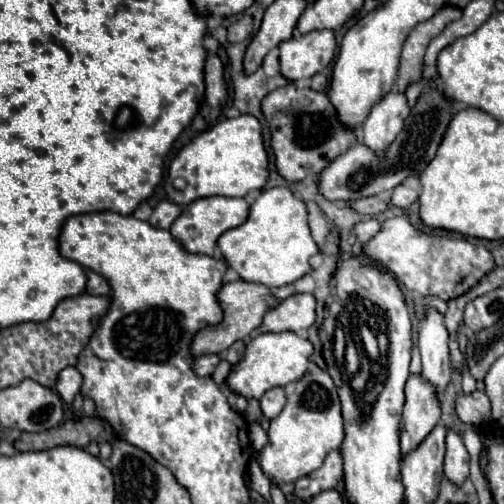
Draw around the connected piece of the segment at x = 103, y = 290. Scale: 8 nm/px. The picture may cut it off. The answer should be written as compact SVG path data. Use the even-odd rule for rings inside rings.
M84 270L84 272L86 272L86 278L88 278L86 290L84 290L86 294L108 294L110 292L110 286L102 276L98 276L92 270Z

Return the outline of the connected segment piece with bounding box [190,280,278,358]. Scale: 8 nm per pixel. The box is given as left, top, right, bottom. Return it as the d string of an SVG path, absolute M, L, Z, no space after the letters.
M244 280L226 282L218 292L218 302L224 312L224 320L218 326L214 326L212 330L200 330L194 334L192 344L190 344L190 354L196 358L204 356L204 354L222 354L232 342L242 340L252 330L256 330L262 324L264 312L278 304L278 300L272 298L272 292L266 286L244 282Z

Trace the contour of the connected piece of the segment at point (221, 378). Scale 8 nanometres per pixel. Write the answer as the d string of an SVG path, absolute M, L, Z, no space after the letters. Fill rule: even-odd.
M221 359L220 363L216 367L214 374L212 375L212 378L217 385L220 387L224 387L226 385L226 378L228 377L231 368L232 365L228 361Z

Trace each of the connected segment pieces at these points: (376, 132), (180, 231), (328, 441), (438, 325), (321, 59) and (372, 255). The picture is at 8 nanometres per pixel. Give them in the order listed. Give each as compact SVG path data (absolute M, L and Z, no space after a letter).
M390 92L368 114L362 126L362 142L372 152L376 152L376 156L382 158L386 148L402 132L404 120L408 118L408 114L410 114L410 108L406 104L406 96Z
M210 196L210 198L198 198L190 202L182 214L174 220L170 226L170 234L174 240L190 254L206 254L214 256L216 252L216 240L222 232L240 226L248 216L248 204L244 198L224 198L224 196Z
M326 370L304 374L294 392L288 394L284 410L270 422L268 444L262 448L260 468L262 472L278 482L296 482L298 478L318 470L324 464L324 458L330 450L338 450L344 440L340 398L336 386Z
M428 310L426 318L420 322L420 354L422 372L420 376L430 382L438 396L444 394L450 382L450 360L448 360L448 332L444 328L444 316L436 310Z
M332 30L308 32L308 36L290 38L278 46L280 72L286 80L312 78L322 72L334 58L336 40Z
M406 216L388 218L380 232L368 240L362 248L362 254L374 264L388 268L408 290L420 292L422 296L438 296L442 300L452 300L466 290L470 290L484 274L488 274L496 264L492 254L484 246L476 246L466 238L448 238L448 236L428 236L418 232Z

